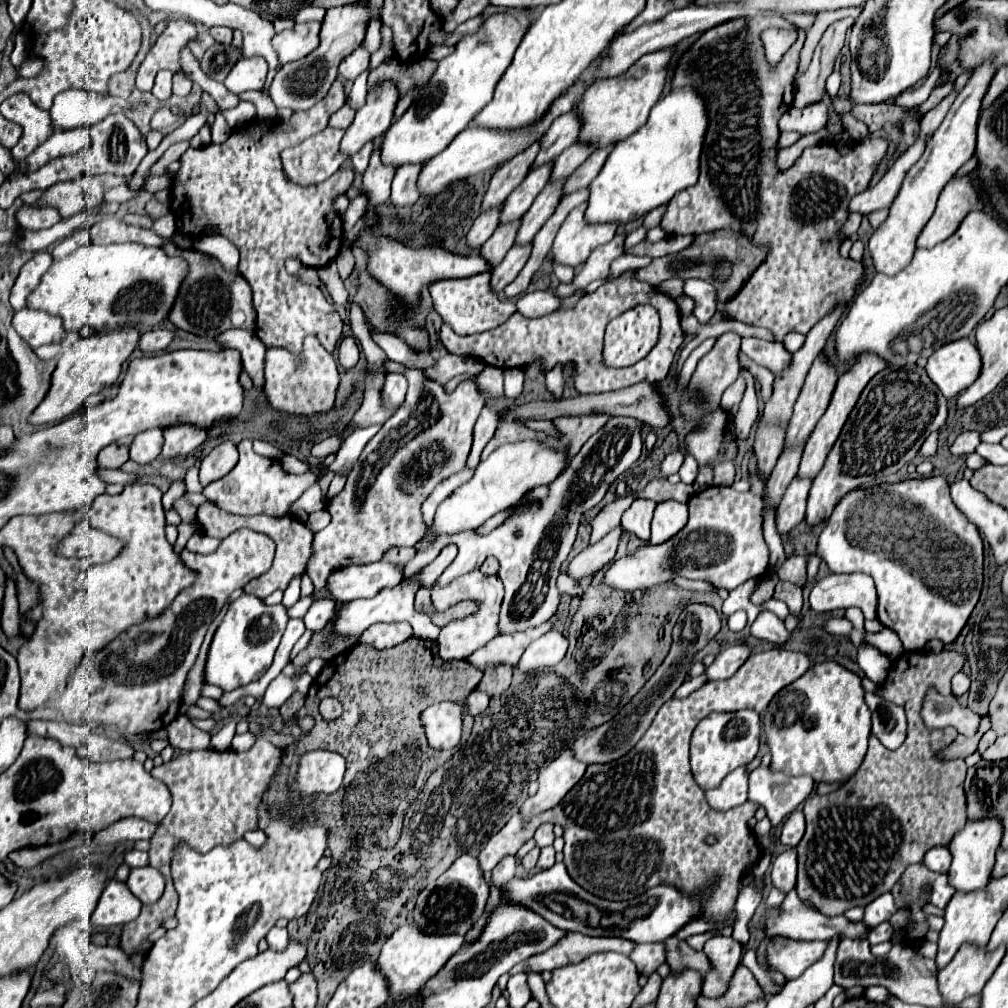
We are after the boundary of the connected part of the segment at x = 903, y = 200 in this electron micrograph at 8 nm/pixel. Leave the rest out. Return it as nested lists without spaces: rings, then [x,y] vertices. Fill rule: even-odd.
[[[994,58],[978,64],[972,70],[970,80],[958,92],[958,96],[956,96],[954,104],[950,106],[946,118],[942,120],[940,128],[928,140],[922,158],[908,170],[902,186],[898,190],[898,196],[890,206],[890,214],[888,214],[886,222],[882,222],[878,226],[878,230],[872,234],[870,244],[868,244],[876,272],[894,276],[912,260],[912,254],[916,250],[916,238],[918,238],[922,226],[926,226],[926,222],[930,220],[930,216],[936,208],[938,194],[950,182],[950,178],[958,172],[958,168],[974,156],[980,102],[986,94],[986,88],[990,86],[990,80],[994,78],[996,70],[998,68],[994,66]]]

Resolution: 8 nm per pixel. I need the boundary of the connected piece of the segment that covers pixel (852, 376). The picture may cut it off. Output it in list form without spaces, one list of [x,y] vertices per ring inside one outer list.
[[[866,352],[866,356],[858,356],[858,360],[854,360],[854,364],[850,364],[850,368],[840,374],[828,410],[826,410],[824,416],[818,420],[814,432],[812,432],[812,434],[808,436],[808,440],[806,440],[806,448],[804,448],[804,454],[802,454],[802,462],[800,462],[798,476],[816,478],[816,474],[822,470],[822,464],[824,464],[824,460],[826,460],[830,448],[834,446],[834,442],[836,442],[836,438],[838,438],[838,434],[840,434],[844,422],[848,420],[848,414],[850,414],[852,408],[856,406],[858,396],[862,394],[864,386],[866,386],[880,370],[884,370],[884,368],[888,368],[888,364],[886,364],[884,360],[880,360],[880,356],[874,356],[874,354]]]

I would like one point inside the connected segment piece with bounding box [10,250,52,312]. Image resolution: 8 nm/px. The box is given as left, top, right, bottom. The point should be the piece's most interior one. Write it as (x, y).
(32, 271)

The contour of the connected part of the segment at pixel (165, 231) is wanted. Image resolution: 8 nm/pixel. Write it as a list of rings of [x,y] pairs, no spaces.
[[[168,212],[166,216],[162,216],[162,218],[158,218],[156,222],[154,222],[154,226],[152,226],[152,232],[156,234],[156,236],[172,236],[174,234],[174,230],[176,230],[176,226],[174,226],[174,214],[172,212]]]

